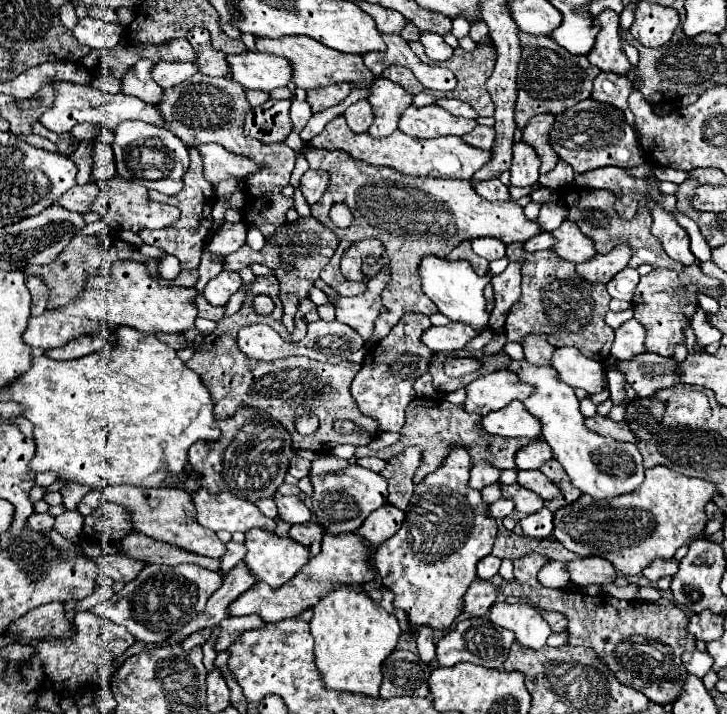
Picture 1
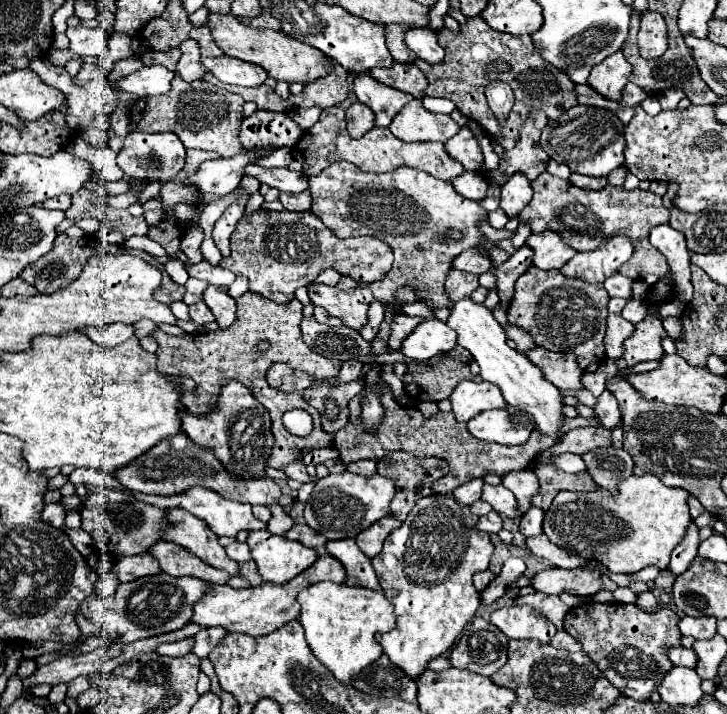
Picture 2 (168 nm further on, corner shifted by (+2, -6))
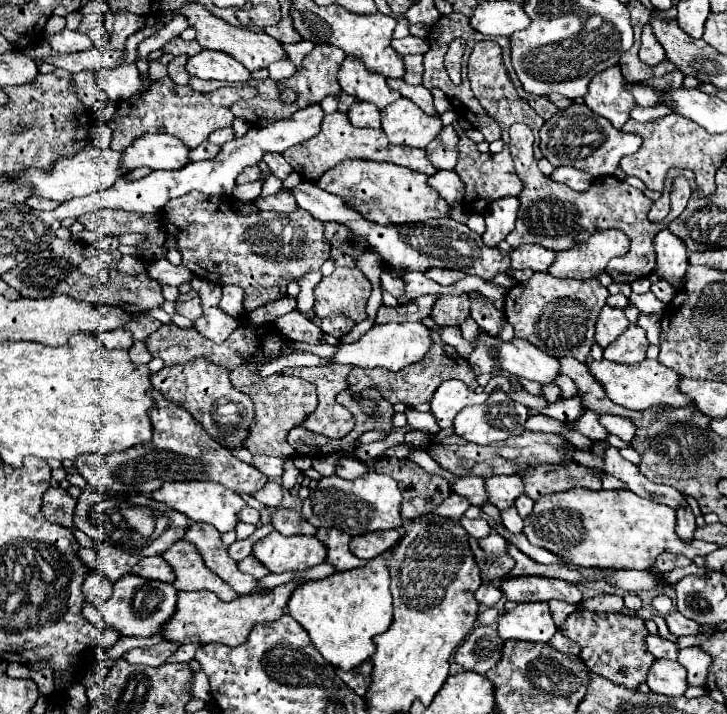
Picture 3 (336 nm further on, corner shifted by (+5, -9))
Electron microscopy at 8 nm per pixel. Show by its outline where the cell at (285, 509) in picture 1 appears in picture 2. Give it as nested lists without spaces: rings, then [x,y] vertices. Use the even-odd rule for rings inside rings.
[[[179,433],[163,443],[159,447],[153,447],[147,451],[147,455],[141,455],[131,465],[123,467],[115,473],[119,483],[125,489],[141,491],[141,493],[155,493],[155,495],[179,495],[181,491],[187,491],[195,485],[211,489],[221,493],[227,499],[249,503],[249,505],[277,505],[279,503],[279,485],[265,477],[265,479],[235,479],[229,475],[221,463],[213,457],[211,451],[197,447],[185,433]]]

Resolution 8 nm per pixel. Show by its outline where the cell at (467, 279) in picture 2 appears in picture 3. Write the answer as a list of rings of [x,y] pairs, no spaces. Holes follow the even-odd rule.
[[[440,296],[440,300],[434,304],[430,318],[438,326],[460,326],[470,312],[468,296]]]

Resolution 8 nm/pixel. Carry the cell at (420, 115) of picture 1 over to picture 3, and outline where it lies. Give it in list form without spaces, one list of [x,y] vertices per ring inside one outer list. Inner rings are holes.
[[[398,98],[392,106],[380,110],[382,114],[382,130],[392,144],[426,148],[438,132],[442,130],[442,122],[438,116],[426,116],[414,102],[406,98]]]

